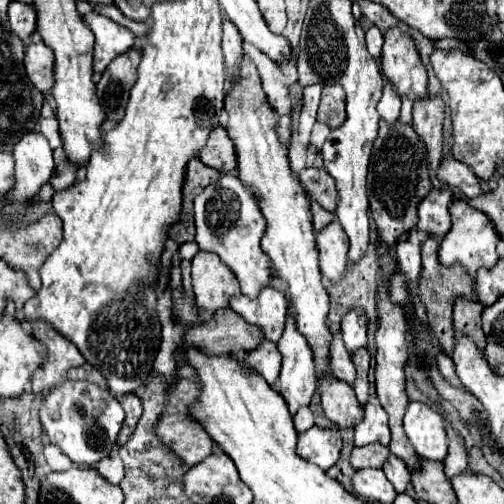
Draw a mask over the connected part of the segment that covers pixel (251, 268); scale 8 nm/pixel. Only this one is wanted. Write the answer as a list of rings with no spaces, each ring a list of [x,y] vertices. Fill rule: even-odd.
[[[222,173],[218,183],[206,187],[194,201],[196,217],[196,245],[200,251],[216,253],[224,265],[236,275],[242,293],[250,299],[256,299],[262,287],[268,287],[274,277],[272,261],[264,255],[260,239],[264,235],[266,221],[258,209],[258,203],[248,187],[240,183],[232,173]]]

